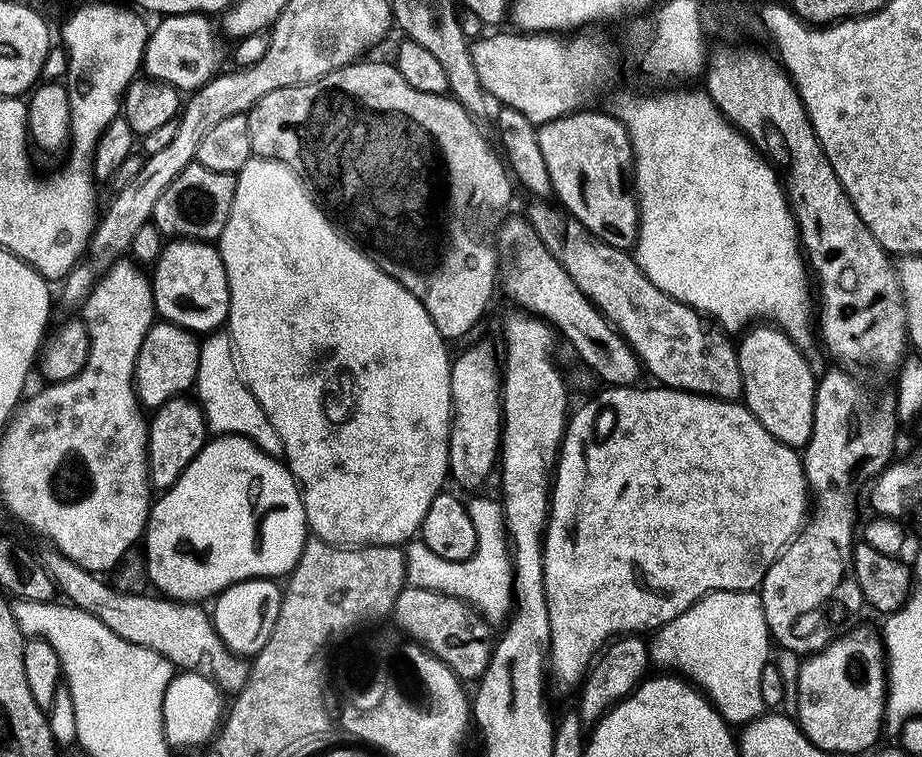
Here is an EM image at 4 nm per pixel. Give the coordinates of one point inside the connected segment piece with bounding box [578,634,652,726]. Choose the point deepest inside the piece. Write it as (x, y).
(620, 669)

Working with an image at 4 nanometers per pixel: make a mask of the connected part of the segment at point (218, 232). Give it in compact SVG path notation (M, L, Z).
M192 163L158 198L158 206L154 217L155 227L160 227L164 238L175 238L180 242L216 242L226 230L226 222L230 222L230 210L234 210L234 194L236 193L236 176L218 174L218 170L206 170L206 166Z

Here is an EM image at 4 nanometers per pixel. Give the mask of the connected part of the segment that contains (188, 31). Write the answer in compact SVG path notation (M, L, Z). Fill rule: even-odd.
M196 13L165 17L159 24L149 37L145 73L153 81L167 84L186 94L204 88L215 77L226 58L226 52L218 40L217 27L216 30L214 28L215 21L211 17Z

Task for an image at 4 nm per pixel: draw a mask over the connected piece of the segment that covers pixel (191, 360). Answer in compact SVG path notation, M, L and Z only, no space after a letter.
M158 322L152 327L150 334L146 334L146 342L142 342L142 354L138 354L136 363L136 393L145 409L161 408L166 402L195 389L201 345L201 341L185 328L167 322Z

